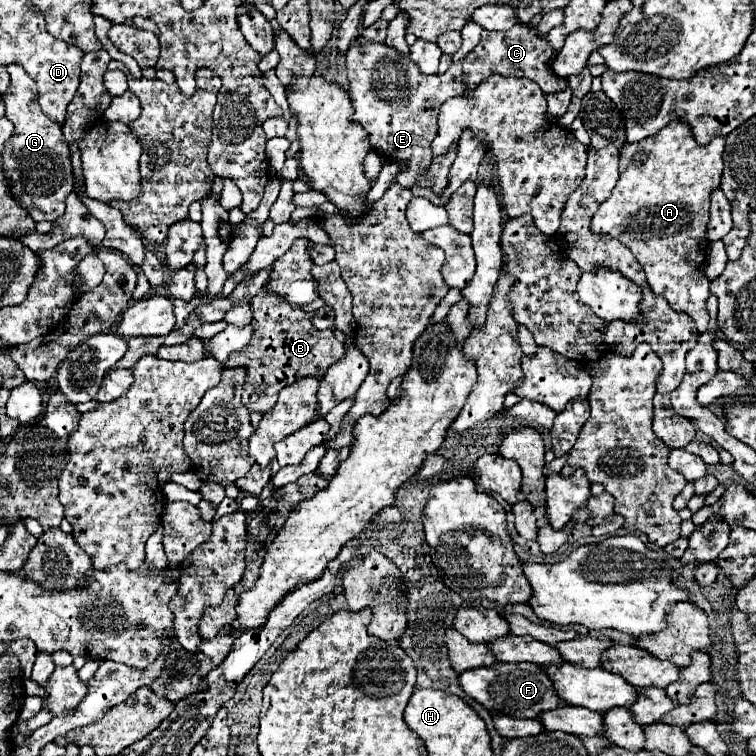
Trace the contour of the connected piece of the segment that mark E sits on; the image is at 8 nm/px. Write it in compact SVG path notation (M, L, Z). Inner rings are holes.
M356 38L348 52L346 52L346 72L350 80L350 100L354 106L354 116L352 120L360 122L364 130L368 132L372 150L378 152L378 156L384 162L396 162L400 166L396 182L404 188L412 188L416 184L416 178L430 166L432 160L432 150L430 144L436 136L438 128L438 108L454 96L462 96L466 92L466 82L464 82L464 72L462 72L464 58L458 62L452 62L448 72L444 74L424 74L420 68L410 60L408 54L398 52L396 48L382 44L382 42L362 42L362 38Z

